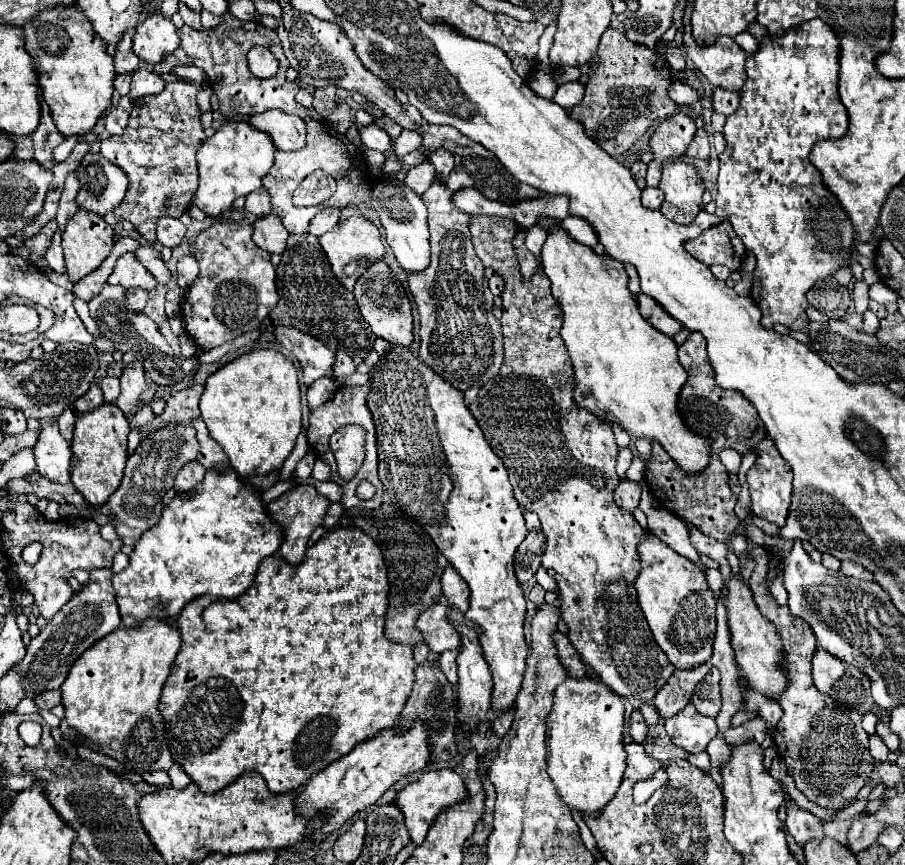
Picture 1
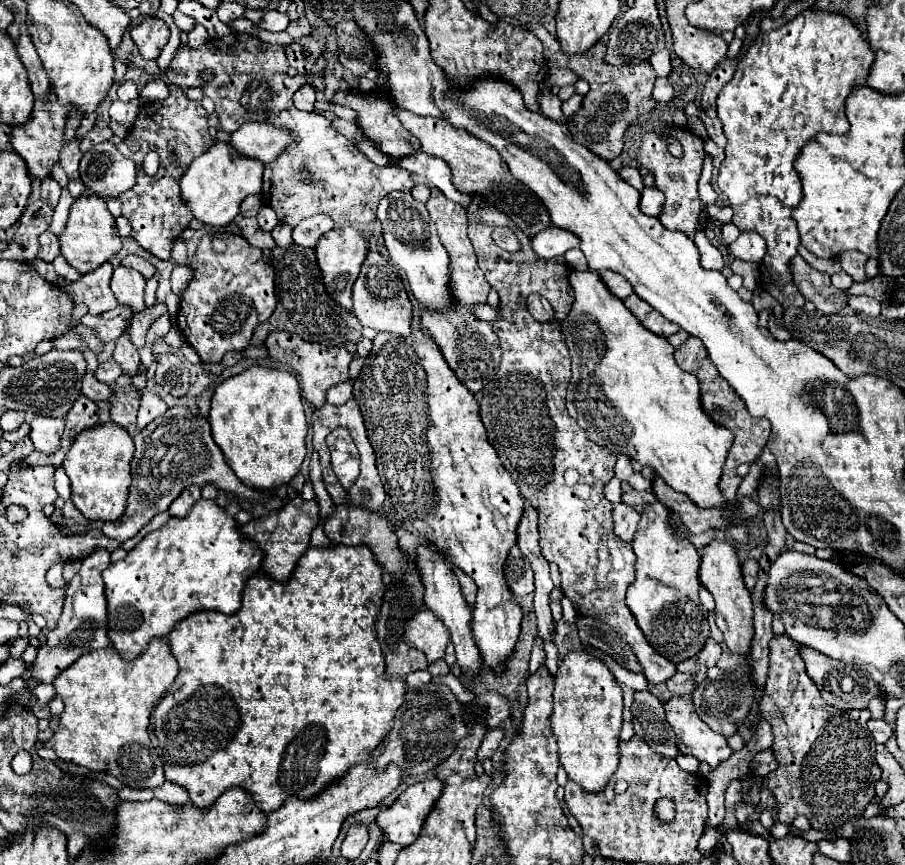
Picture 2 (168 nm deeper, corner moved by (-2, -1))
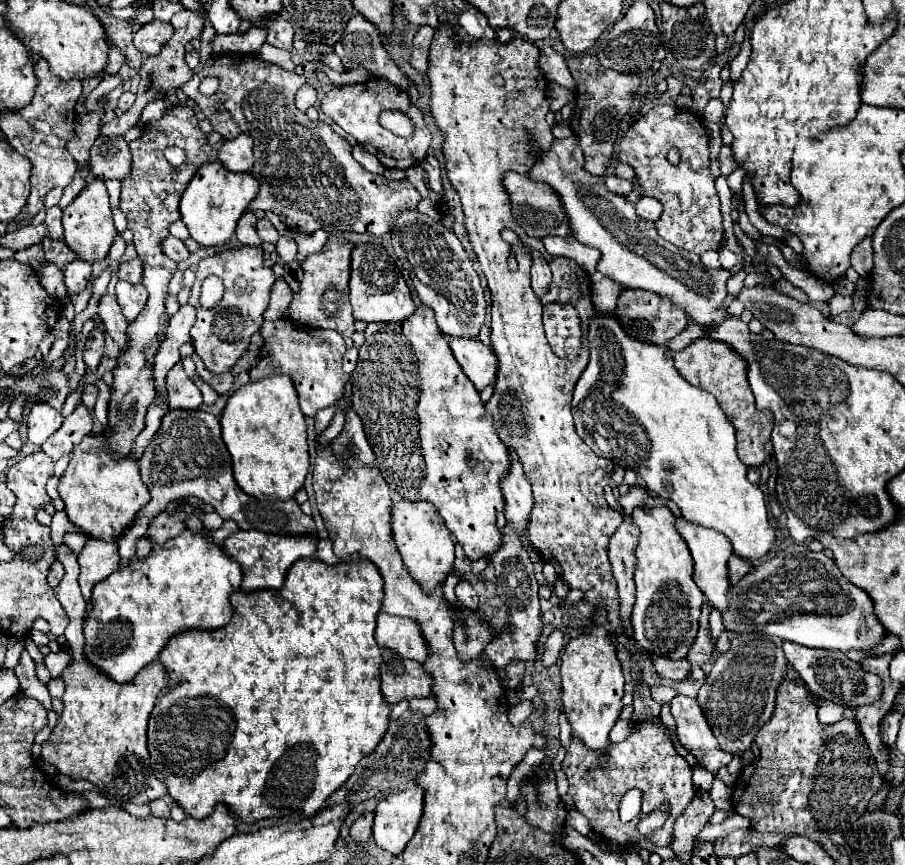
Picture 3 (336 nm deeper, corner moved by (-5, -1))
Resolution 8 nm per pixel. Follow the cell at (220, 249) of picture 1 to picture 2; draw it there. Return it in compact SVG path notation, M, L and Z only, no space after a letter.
M220 233L226 251L214 251L208 235L196 249L196 271L182 295L178 327L196 349L202 363L218 363L228 351L244 351L250 345L254 327L266 321L276 307L274 269L262 261L262 251L252 247L242 235Z

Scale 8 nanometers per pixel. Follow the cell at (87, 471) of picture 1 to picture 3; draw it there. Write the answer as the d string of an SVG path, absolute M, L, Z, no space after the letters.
M105 433L87 435L75 447L69 467L59 481L59 495L65 501L69 521L89 533L89 537L111 541L133 523L137 511L149 501L149 491L139 477L139 465L133 455L111 451Z

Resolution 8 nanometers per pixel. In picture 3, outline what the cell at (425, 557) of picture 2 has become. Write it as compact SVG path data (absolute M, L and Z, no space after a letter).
M399 501L393 507L393 539L397 543L397 549L409 569L409 573L415 577L415 581L429 593L437 587L445 585L445 579L453 573L455 563L455 543L451 541L451 533L443 523L443 517L431 507L431 503L409 503Z

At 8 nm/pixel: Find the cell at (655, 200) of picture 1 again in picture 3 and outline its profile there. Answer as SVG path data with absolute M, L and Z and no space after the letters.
M641 197L641 201L635 205L637 209L637 215L641 219L647 219L647 221L657 221L661 217L661 211L663 211L663 205L661 201L657 201L655 197Z

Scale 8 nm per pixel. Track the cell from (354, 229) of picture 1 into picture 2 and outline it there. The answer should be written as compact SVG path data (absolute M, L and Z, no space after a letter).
M352 227L332 229L324 233L316 245L316 261L322 271L322 283L328 295L332 295L332 299L336 299L336 303L344 307L348 313L352 313L352 283L360 273L360 267L366 259L366 251L368 251L366 239Z

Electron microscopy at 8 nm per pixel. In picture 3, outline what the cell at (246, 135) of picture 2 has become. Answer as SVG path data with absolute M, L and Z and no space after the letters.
M239 135L225 141L219 159L229 171L249 171L253 167L253 139L249 135Z

